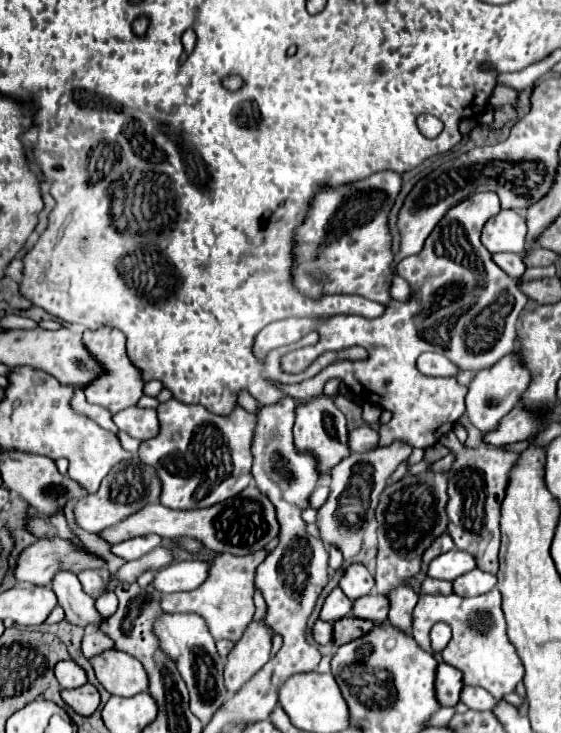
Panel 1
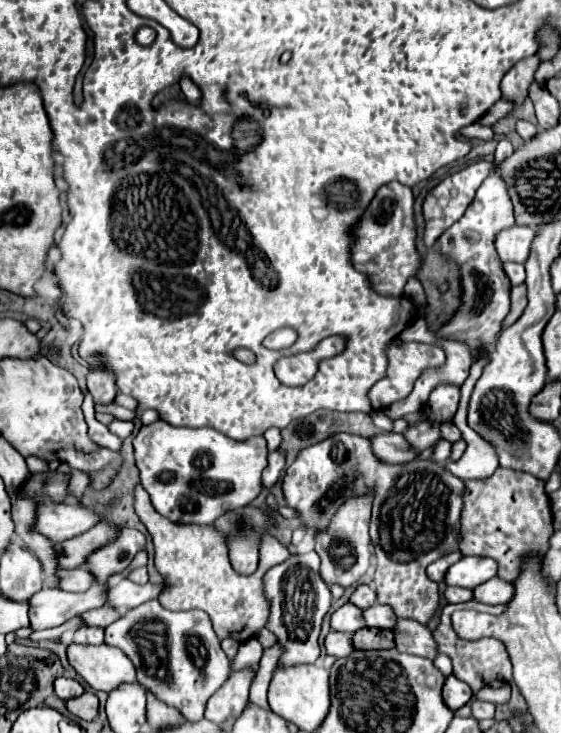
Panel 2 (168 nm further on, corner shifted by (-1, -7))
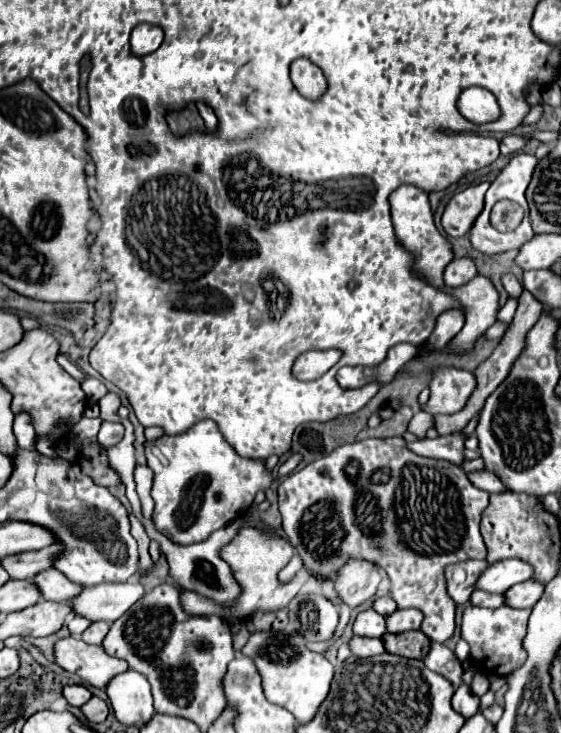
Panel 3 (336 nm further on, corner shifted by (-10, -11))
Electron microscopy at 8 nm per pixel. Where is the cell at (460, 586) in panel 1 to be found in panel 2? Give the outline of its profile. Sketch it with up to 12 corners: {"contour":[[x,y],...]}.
{"contour":[[494,577],[474,589],[474,599],[506,605],[514,597],[514,583]]}

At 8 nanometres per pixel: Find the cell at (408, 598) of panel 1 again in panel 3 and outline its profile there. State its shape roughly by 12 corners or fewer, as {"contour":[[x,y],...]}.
{"contour":[[431,641],[425,665],[461,683],[463,665],[443,643]]}

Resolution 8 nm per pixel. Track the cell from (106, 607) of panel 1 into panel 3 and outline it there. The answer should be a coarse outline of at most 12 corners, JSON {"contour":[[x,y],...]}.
{"contour":[[75,615],[67,621],[71,635],[81,635],[93,621]]}

